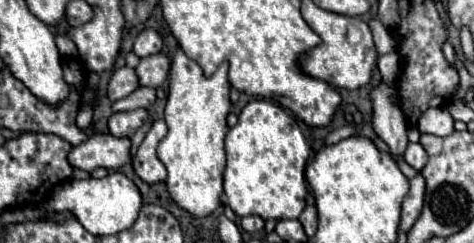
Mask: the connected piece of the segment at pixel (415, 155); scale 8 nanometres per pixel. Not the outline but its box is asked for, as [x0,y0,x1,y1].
[405,144,427,172]

